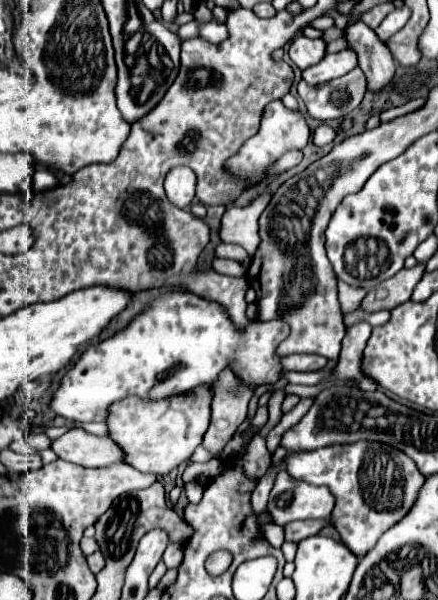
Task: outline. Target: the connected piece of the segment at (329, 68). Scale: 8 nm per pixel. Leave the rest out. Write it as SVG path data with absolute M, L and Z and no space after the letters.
M347 48L347 50L341 50L337 54L327 54L327 58L323 58L319 64L305 68L303 70L303 80L311 86L325 84L333 78L339 78L339 76L347 74L355 66L357 66L357 54L355 54L355 50Z

